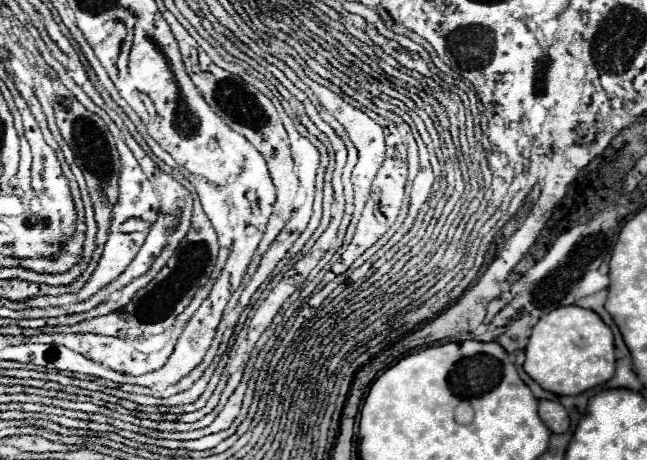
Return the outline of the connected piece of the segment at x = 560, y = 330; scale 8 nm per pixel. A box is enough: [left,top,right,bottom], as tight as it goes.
[524,305,614,395]

